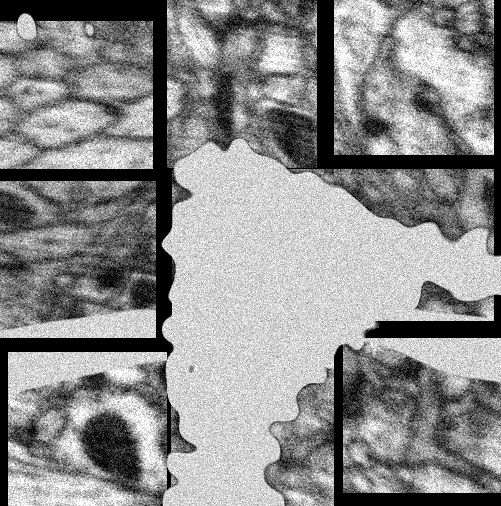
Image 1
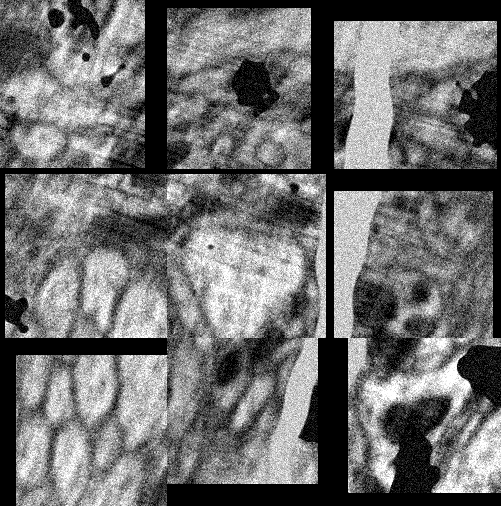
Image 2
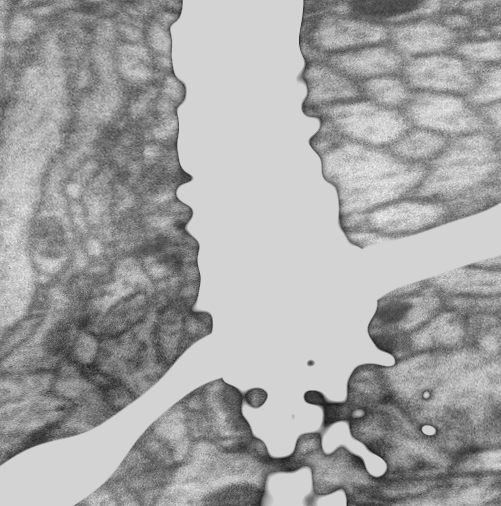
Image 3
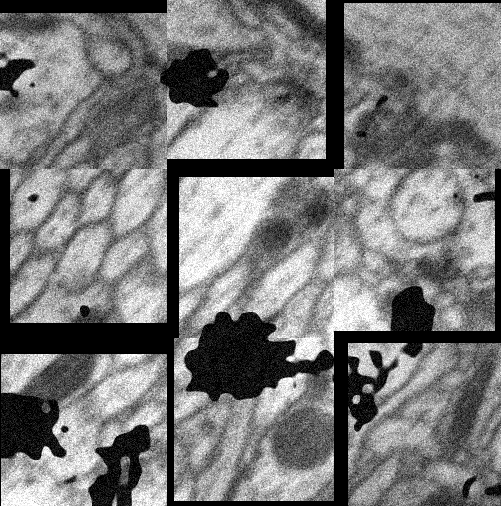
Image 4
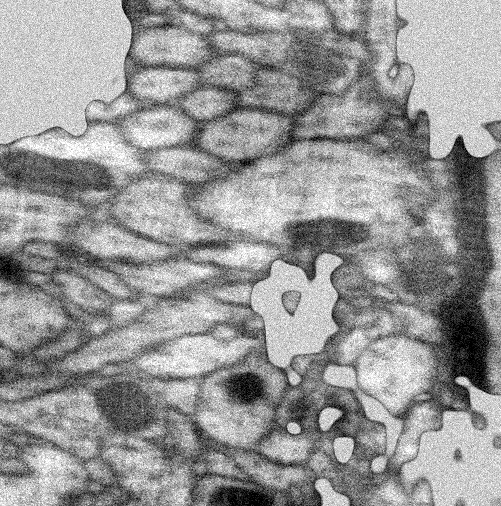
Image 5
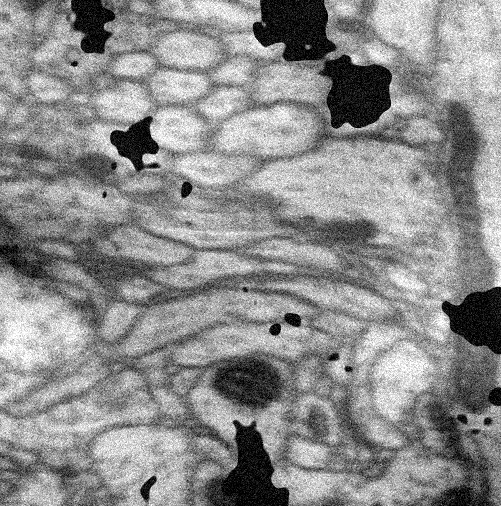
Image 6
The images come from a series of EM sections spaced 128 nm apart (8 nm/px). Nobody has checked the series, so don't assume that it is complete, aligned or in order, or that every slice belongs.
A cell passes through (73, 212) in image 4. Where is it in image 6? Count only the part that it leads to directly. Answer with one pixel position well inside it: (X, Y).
(167, 86)

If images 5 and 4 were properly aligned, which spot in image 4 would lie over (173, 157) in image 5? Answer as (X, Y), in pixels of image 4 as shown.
(129, 237)

